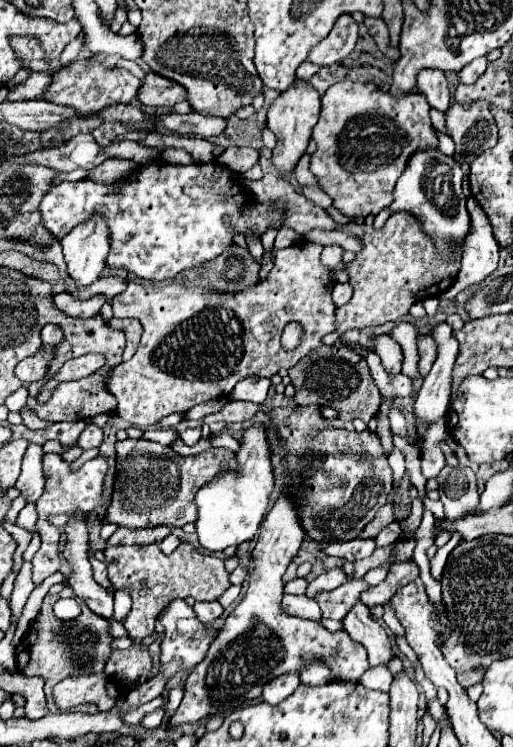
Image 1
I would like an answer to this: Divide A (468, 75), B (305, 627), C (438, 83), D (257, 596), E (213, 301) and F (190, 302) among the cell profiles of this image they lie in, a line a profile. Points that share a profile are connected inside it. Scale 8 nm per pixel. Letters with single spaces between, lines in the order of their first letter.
A
B D
C
E F

